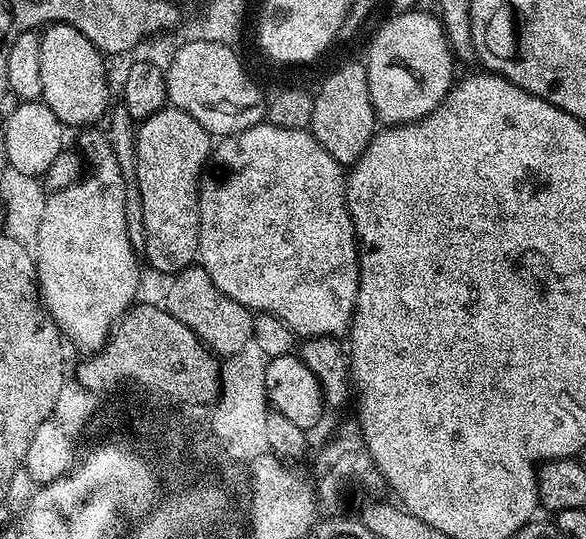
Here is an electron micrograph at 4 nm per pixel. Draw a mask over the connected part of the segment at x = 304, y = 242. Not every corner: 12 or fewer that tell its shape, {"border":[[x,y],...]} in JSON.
{"border":[[304,128],[211,156],[200,267],[298,337],[357,308],[343,165]]}

